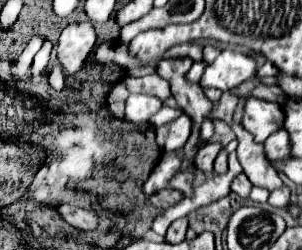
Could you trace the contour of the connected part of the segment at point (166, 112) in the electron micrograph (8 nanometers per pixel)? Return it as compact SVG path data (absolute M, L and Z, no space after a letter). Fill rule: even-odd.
M161 107L161 111L155 115L155 119L151 119L149 123L153 127L157 127L157 123L161 125L161 121L171 121L171 119L177 119L183 111L181 109L171 109L171 107Z

